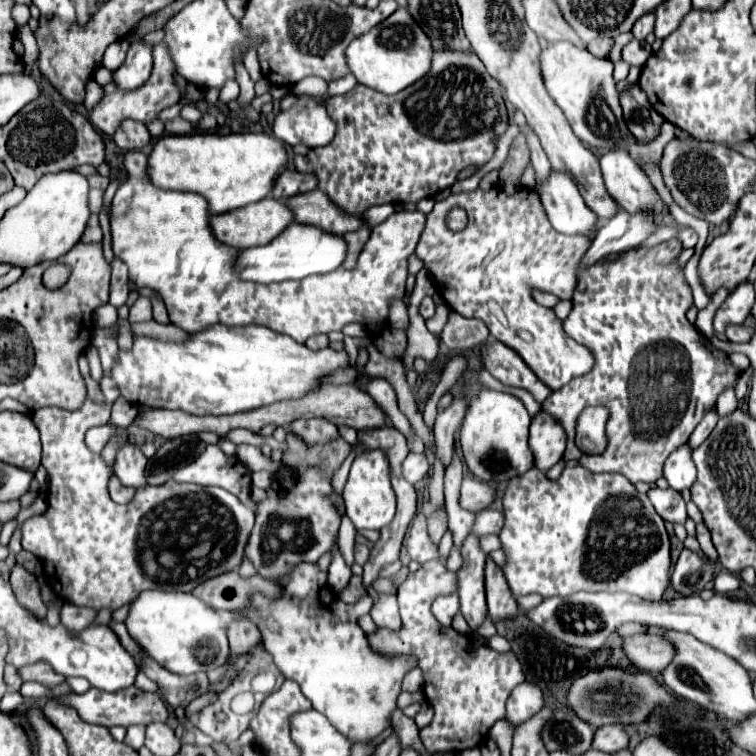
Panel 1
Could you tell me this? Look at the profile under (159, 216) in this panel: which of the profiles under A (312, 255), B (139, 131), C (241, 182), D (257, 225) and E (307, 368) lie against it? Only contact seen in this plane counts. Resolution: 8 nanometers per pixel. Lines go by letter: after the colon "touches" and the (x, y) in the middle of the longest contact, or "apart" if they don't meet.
A: touches (276, 281)
B: touches (132, 150)
C: touches (175, 190)
D: touches (216, 238)
E: touches (249, 325)

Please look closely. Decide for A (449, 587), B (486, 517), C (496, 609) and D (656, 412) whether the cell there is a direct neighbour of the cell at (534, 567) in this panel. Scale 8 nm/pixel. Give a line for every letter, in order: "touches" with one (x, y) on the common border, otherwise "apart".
A: apart
B: touches (503, 520)
C: touches (507, 582)
D: touches (607, 472)

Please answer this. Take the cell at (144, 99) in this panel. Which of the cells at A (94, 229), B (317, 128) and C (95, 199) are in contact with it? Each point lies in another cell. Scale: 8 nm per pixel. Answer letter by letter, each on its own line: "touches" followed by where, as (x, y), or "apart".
A: apart
B: apart
C: apart

